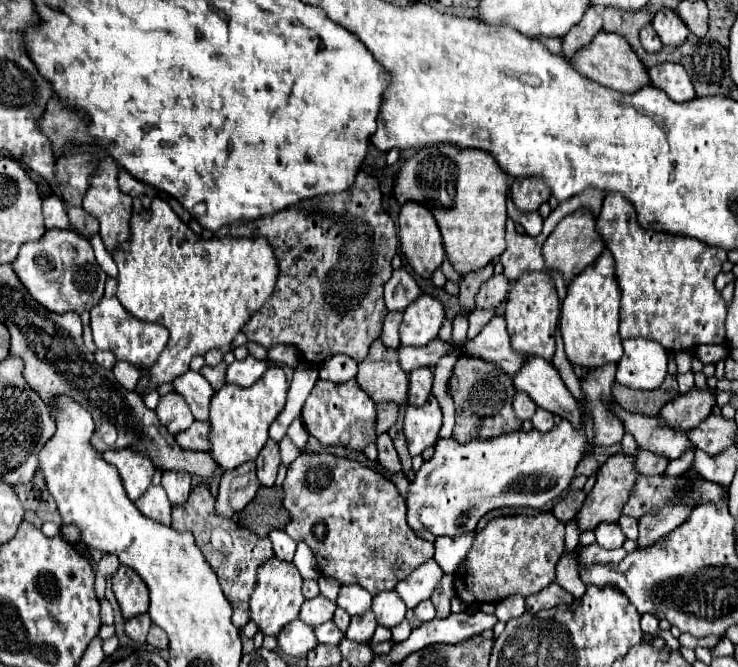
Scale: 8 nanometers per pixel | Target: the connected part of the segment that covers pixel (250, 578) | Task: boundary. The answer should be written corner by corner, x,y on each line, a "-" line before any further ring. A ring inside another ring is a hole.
197,484
191,490
187,502
173,506
171,516
173,516
173,528
187,530
193,534
195,544
199,546
205,560
215,570
219,584
223,586
223,592
233,606
233,622
241,630
249,622
249,598
257,584
257,568
275,556
269,536
261,538
261,536
253,534
251,530
247,530
245,526
241,526
239,522
233,522
231,518
217,514
215,496
211,494
207,484

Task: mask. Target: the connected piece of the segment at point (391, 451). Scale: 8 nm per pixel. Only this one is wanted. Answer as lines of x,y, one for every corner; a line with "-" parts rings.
389,434
377,436
377,460
389,472
401,472
401,462
399,462
399,456
395,452
395,446
393,446

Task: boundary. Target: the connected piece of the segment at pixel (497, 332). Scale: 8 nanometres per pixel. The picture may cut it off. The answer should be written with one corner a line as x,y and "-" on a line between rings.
495,316
489,324
485,324
485,328
473,340
463,344
461,352
491,360
493,364
499,364
499,368
503,368
503,372
509,376
515,376
527,362
525,354
513,350
503,316

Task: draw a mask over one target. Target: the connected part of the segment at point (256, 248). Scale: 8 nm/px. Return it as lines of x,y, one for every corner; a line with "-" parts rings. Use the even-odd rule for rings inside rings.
155,198
149,210
141,208
133,202
131,212
131,236
117,248
119,254
119,274
117,274
117,298
135,318
145,322
157,322
167,326
171,332
165,350
159,360
149,368
149,386
141,392
141,396
157,390
165,382
173,382
177,376
189,370
189,362
195,354
205,354
211,348
229,350
235,334
241,332
241,326
247,322
251,312
257,312
267,296
275,288
277,280
277,264
273,248
267,244
263,236
259,238
233,238
233,236
203,239
200,235
183,224
179,216
171,210
171,206
163,198

